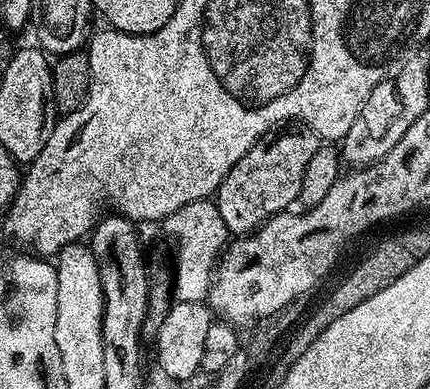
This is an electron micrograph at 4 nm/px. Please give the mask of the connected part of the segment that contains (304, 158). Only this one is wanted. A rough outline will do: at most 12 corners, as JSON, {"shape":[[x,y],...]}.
{"shape":[[305,128],[248,148],[219,184],[231,235],[289,211],[320,139]]}

